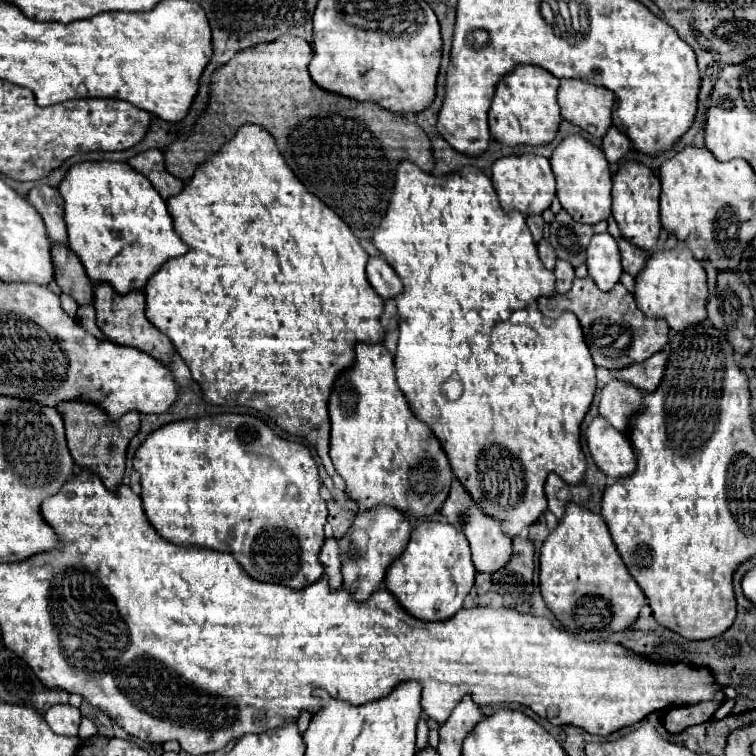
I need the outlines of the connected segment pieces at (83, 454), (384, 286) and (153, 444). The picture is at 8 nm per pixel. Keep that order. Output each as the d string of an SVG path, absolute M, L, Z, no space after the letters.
M60 402L56 408L64 418L66 440L68 440L68 448L70 448L74 462L84 470L94 472L104 482L104 486L108 490L116 490L122 484L122 478L124 478L126 448L140 428L140 414L128 412L118 422L112 422L108 418L108 414L102 408L98 408L96 404Z
M382 256L368 260L366 276L368 276L368 282L372 284L372 288L376 290L376 294L382 296L384 300L396 298L402 292L402 282L398 280L394 268L388 266Z
M218 414L172 422L152 432L136 450L134 470L140 474L142 506L156 532L178 546L200 546L228 552L258 582L302 590L324 574L318 562L324 544L326 502L320 498L318 466L310 450L276 436L260 418Z

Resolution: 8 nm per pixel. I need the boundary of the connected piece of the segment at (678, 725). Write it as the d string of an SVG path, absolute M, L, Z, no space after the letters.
M718 692L714 702L698 702L698 704L692 704L692 706L670 708L664 716L664 728L670 734L680 734L690 726L708 722L712 718L712 714L718 710L720 700L724 700L724 692Z

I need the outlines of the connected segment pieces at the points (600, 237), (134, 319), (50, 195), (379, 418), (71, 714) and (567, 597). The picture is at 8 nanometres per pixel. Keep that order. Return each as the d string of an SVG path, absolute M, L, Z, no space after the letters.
M608 232L594 234L586 254L588 254L586 266L590 278L596 282L600 290L610 292L624 272L620 264L620 250L616 240Z
M98 284L94 292L94 308L96 308L96 318L98 318L98 328L104 332L106 340L116 342L120 346L134 346L154 356L164 366L170 366L174 358L174 346L162 332L156 332L156 328L152 328L152 324L146 320L144 316L146 300L142 292L130 292L126 296L120 296L114 292L110 284Z
M42 184L42 186L36 186L30 190L28 202L42 216L50 240L56 244L66 244L68 232L66 232L66 224L64 224L64 200L62 200L60 192L52 186Z
M384 344L356 346L356 364L336 378L328 410L332 422L330 458L336 472L346 484L346 496L350 500L358 502L364 510L386 504L408 514L408 518L412 520L432 516L442 508L450 492L450 482L454 478L448 458L432 430L410 412L410 406L396 384L394 360Z
M56 704L44 714L44 718L54 734L60 734L60 736L76 736L78 734L80 710L74 706Z
M574 502L566 504L564 518L556 526L556 530L546 538L540 550L540 592L546 606L558 618L558 622L574 634L596 630L622 632L638 618L640 608L646 604L646 596L642 594L642 588L636 584L636 580L632 580L632 576L628 574L602 516L592 514L590 510L580 508Z

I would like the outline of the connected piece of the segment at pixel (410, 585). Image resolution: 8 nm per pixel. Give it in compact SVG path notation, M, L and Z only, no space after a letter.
M424 520L416 524L402 556L388 568L384 584L408 614L422 622L442 622L462 608L466 594L474 586L474 578L476 568L470 560L466 536L450 524Z

